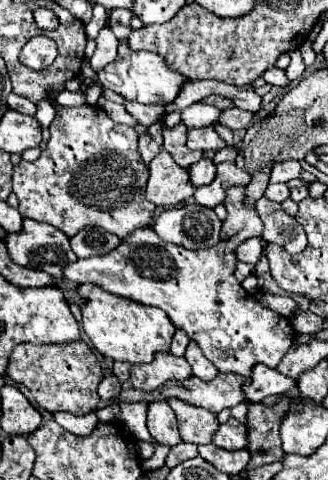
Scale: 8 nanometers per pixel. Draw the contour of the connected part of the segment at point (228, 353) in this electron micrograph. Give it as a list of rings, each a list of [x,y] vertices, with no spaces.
[[[229,187],[223,201],[227,211],[245,211],[245,233],[239,225],[223,225],[221,243],[213,249],[189,251],[175,243],[165,243],[153,227],[135,229],[121,241],[117,249],[107,255],[77,259],[63,267],[63,275],[75,283],[93,283],[103,291],[127,297],[131,301],[159,307],[167,313],[171,323],[193,339],[205,357],[217,367],[219,373],[235,373],[249,377],[257,363],[277,367],[293,343],[293,329],[289,321],[263,307],[253,295],[245,293],[233,271],[237,265],[237,247],[263,233],[263,221],[255,207],[245,203],[245,187]]]

